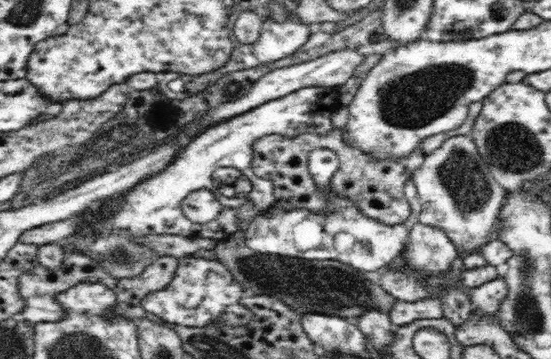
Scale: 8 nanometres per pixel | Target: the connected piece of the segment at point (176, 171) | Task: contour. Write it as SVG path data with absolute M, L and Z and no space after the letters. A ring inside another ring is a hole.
M308 86L302 89L293 91L285 95L285 97L275 98L271 101L266 101L245 113L236 115L227 121L218 123L217 125L208 127L203 133L200 133L196 138L193 138L179 153L178 156L160 173L143 181L140 181L137 185L134 185L130 190L123 193L122 200L120 201L120 208L108 218L101 218L94 224L87 224L84 228L81 228L75 235L63 242L65 248L76 249L76 251L84 251L87 255L90 255L93 259L99 259L104 268L113 277L133 277L133 275L139 275L143 271L145 265L149 265L151 259L158 257L156 253L144 246L133 244L127 237L133 235L133 237L141 237L141 235L147 235L147 233L165 233L165 235L183 235L190 239L198 237L208 238L220 238L227 235L231 235L235 232L242 232L250 224L250 221L240 221L236 216L237 208L242 201L231 200L221 195L213 188L212 175L217 168L235 168L241 171L245 177L251 182L251 191L248 193L247 200L254 203L255 217L264 216L267 211L272 207L273 203L273 187L271 182L262 180L255 175L252 170L252 149L253 144L262 137L265 136L285 136L295 137L301 134L317 134L320 136L326 136L330 134L335 127L331 122L331 114L339 105L327 105L333 99L331 95L333 89L329 87ZM199 189L211 190L211 193L219 199L221 204L221 211L219 215L209 221L207 224L195 223L185 217L182 210L182 201L194 191ZM93 231L102 231L100 236L95 236ZM123 254L125 259L120 260L120 255Z

